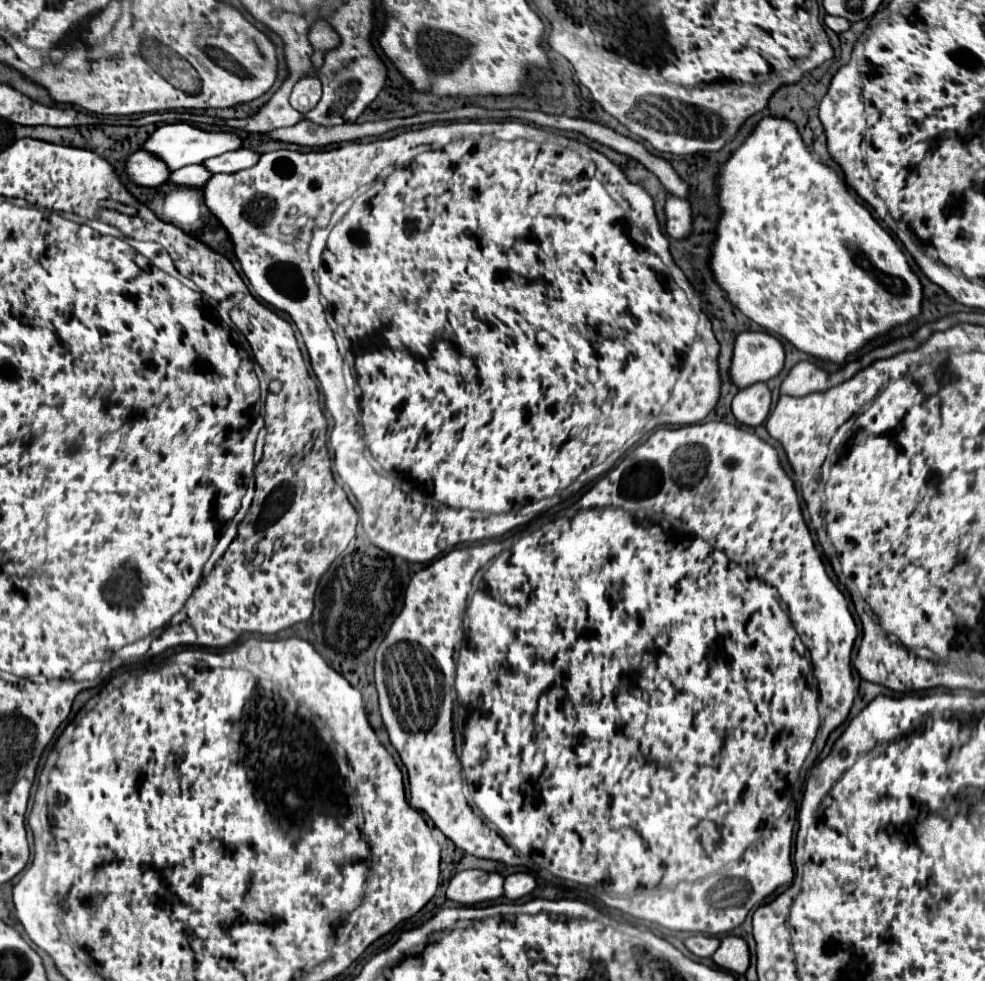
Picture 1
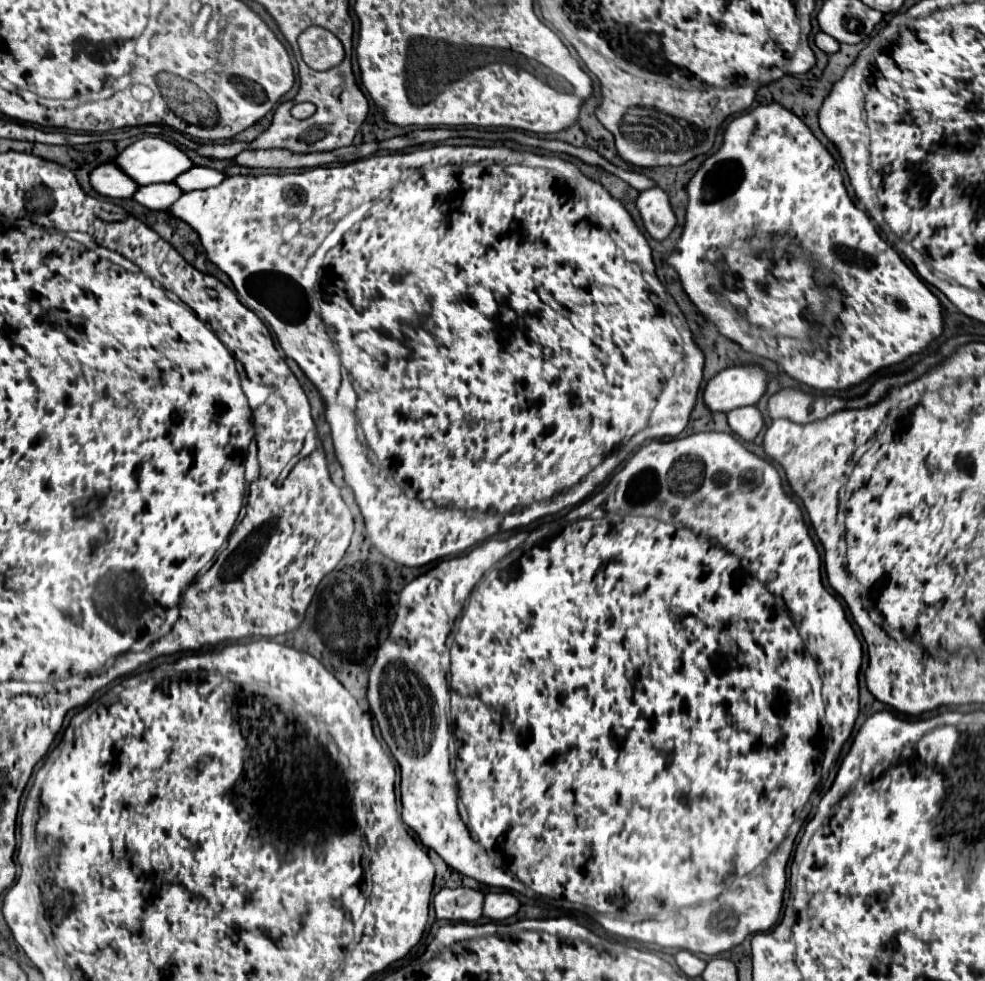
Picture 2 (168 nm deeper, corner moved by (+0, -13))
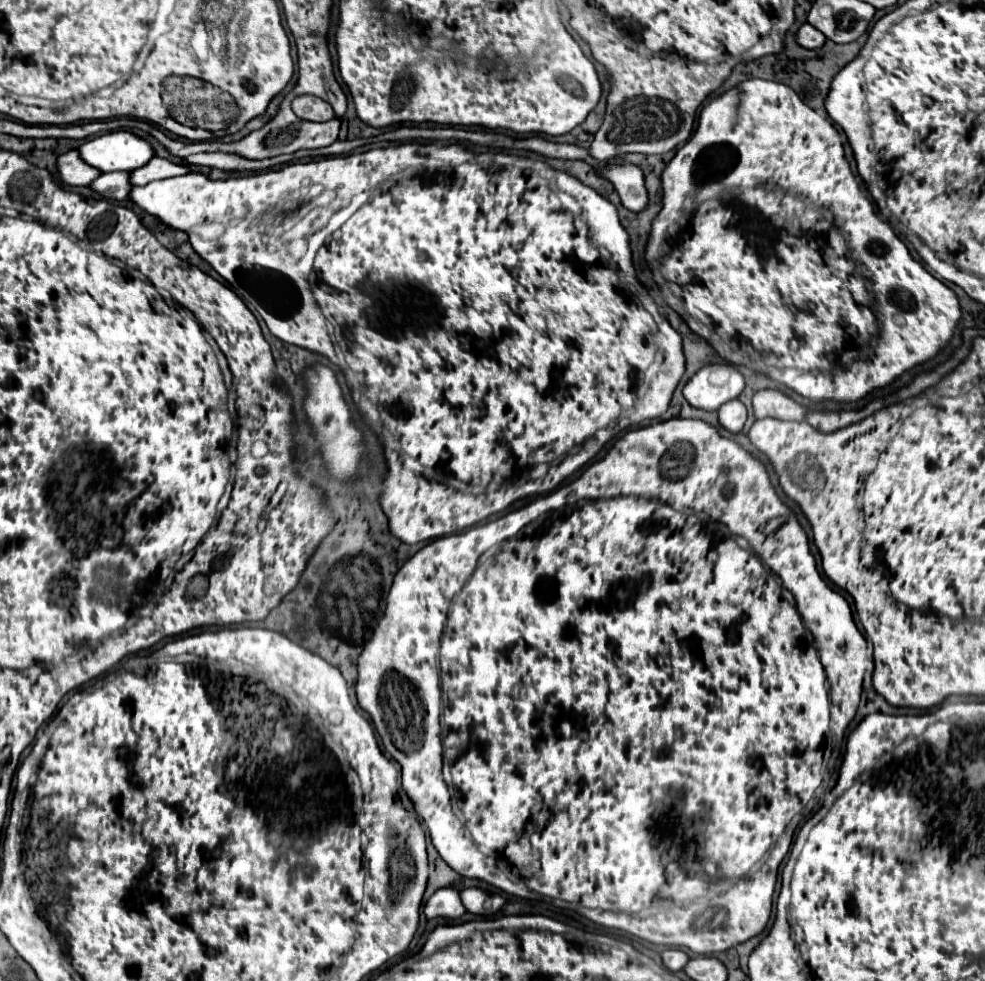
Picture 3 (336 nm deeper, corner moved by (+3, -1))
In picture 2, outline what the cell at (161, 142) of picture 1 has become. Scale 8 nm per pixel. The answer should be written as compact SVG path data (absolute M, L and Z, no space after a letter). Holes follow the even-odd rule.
M143 137L129 145L115 163L139 185L173 183L177 175L189 171L193 161L173 143L159 137Z

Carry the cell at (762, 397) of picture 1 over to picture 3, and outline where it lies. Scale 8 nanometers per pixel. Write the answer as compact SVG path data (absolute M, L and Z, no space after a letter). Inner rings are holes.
M732 399L718 409L718 421L726 431L738 433L746 421L746 407L738 399Z

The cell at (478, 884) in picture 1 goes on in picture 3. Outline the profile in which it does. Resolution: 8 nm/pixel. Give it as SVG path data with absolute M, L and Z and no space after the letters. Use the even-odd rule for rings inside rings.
M438 889L426 903L424 907L424 915L426 919L434 919L434 917L444 917L444 919L458 919L466 913L466 909L462 907L460 901L460 893L456 889Z

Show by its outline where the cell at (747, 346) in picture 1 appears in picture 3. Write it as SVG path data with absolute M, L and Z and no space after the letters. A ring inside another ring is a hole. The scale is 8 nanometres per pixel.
M726 363L702 367L682 389L684 399L704 411L716 411L726 401L736 399L744 389L744 377Z

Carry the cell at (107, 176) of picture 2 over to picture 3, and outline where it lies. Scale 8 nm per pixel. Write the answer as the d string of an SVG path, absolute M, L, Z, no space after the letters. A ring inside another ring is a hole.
M68 151L56 159L56 169L58 169L58 181L66 185L88 185L94 181L100 171L94 171L94 167L82 163L76 151Z

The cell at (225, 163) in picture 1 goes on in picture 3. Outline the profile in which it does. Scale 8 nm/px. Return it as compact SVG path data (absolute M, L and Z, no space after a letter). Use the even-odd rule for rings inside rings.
M154 157L154 159L150 159L150 163L146 163L146 167L138 167L138 171L130 171L128 181L130 181L130 185L146 185L156 179L168 179L168 177L186 175L186 173L188 173L186 165L178 165L168 159Z

